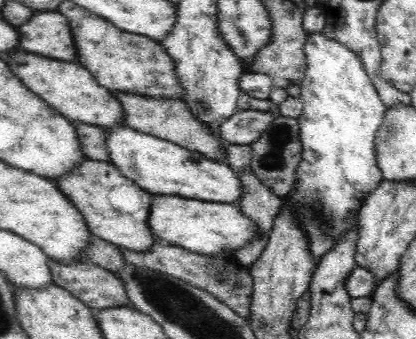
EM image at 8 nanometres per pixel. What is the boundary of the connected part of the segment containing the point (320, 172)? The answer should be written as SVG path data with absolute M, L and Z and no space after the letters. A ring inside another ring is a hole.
M322 32L308 34L304 43L306 70L298 99L304 103L298 118L299 137L303 147L301 163L295 171L293 195L282 201L289 208L299 228L309 240L309 250L319 261L353 227L353 215L358 213L364 199L379 185L383 176L377 165L375 134L383 121L386 107L365 71L363 60L335 39L323 37Z

